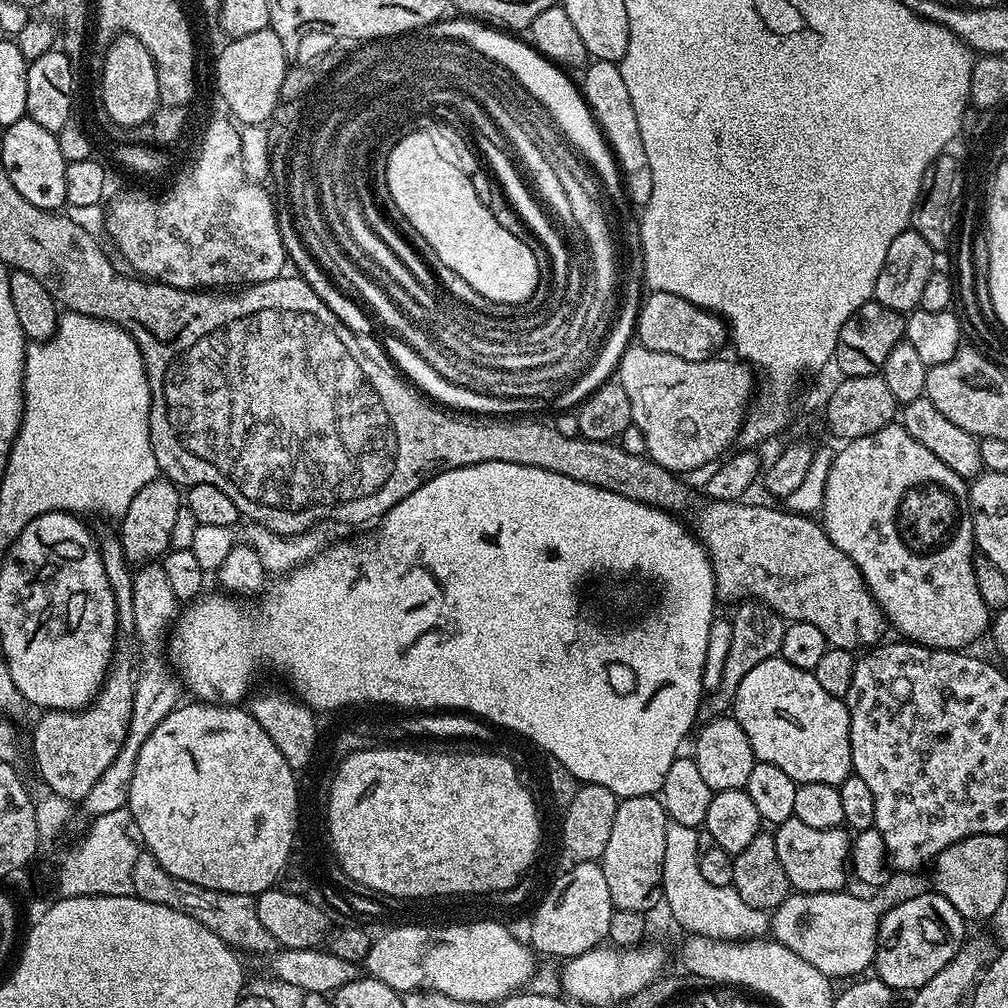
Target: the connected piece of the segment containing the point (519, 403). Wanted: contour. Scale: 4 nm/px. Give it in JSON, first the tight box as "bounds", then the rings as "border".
{"bounds":[384,335,542,418],"border":[[[385,335],[384,348],[387,359],[396,365],[401,376],[412,385],[419,388],[429,400],[448,410],[455,410],[460,414],[475,414],[477,416],[499,416],[501,418],[532,418],[542,408],[542,402],[538,398],[490,398],[486,394],[474,394],[474,390],[466,390],[454,382],[450,382],[443,376],[441,370],[435,369],[418,353],[412,349],[402,337],[398,335]]]}

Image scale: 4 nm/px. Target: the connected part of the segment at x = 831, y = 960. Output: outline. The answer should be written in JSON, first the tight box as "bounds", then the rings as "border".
{"bounds":[771,874,921,980],"border":[[[893,874],[870,898],[838,892],[791,893],[771,915],[771,933],[777,943],[794,950],[824,976],[834,980],[861,975],[873,965],[880,918],[896,905],[919,896],[921,877]]]}

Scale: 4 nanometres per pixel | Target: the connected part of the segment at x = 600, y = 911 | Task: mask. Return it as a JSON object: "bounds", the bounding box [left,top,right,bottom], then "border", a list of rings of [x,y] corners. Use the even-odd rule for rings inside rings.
{"bounds":[532,863,614,958],"border":[[[599,863],[575,864],[561,871],[561,876],[548,888],[532,916],[532,940],[537,953],[571,958],[589,952],[608,940],[610,918],[614,911],[610,898],[610,886],[606,886],[606,874]],[[540,951],[540,952],[539,952]]]}

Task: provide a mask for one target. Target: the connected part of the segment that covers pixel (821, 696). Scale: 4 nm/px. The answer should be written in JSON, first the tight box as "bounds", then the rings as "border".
{"bounds":[730,656,852,786],"border":[[[772,656],[766,662],[758,662],[758,666],[754,666],[754,670],[750,670],[750,674],[746,674],[746,678],[742,678],[742,682],[738,682],[738,690],[732,700],[730,712],[738,722],[738,726],[742,726],[742,730],[746,730],[746,738],[750,738],[750,746],[757,761],[762,764],[778,766],[778,770],[786,770],[786,774],[790,774],[790,778],[794,778],[797,784],[826,782],[827,784],[835,784],[838,786],[852,772],[850,714],[848,713],[847,703],[841,697],[835,696],[834,694],[826,694],[826,690],[822,690],[822,685],[818,683],[815,671],[807,672],[798,666],[790,666],[790,662],[781,660],[779,656]]]}

